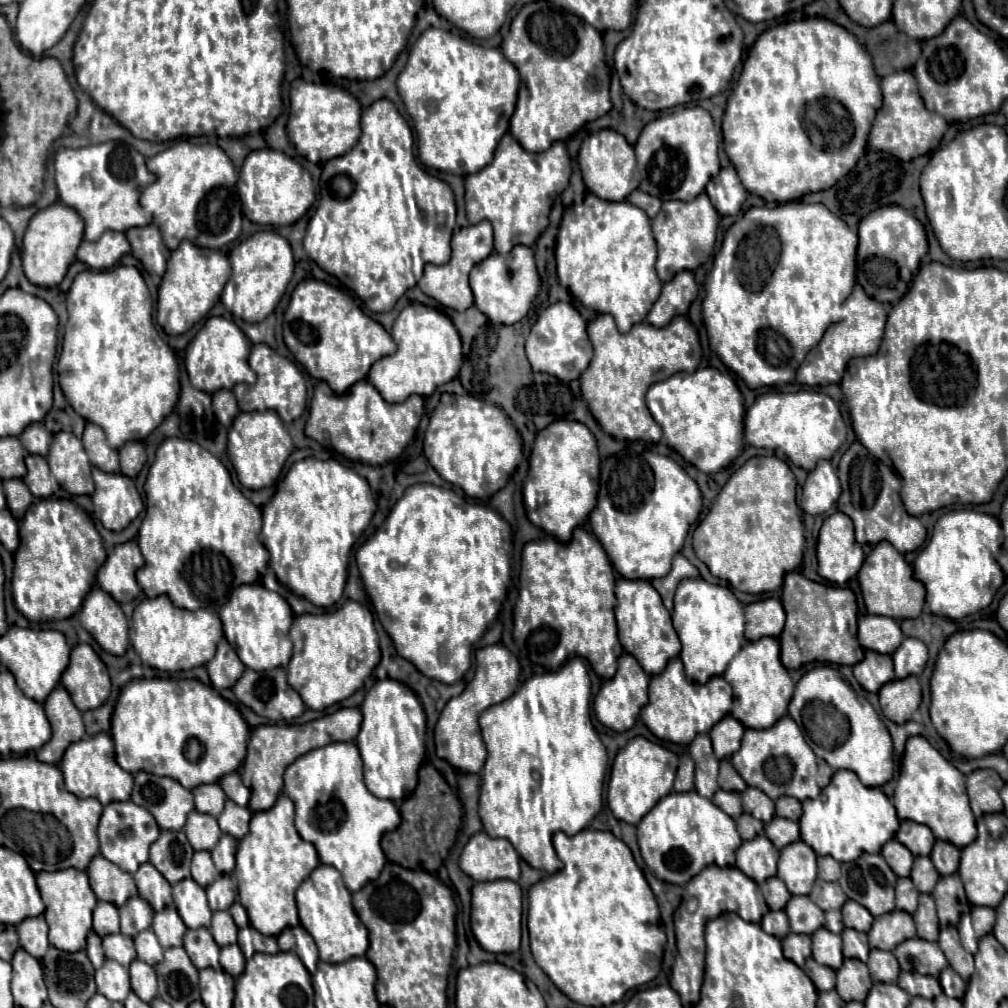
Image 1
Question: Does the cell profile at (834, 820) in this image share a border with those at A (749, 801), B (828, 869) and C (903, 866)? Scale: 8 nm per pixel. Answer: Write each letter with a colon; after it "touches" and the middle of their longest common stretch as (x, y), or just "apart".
A: apart
B: touches (830, 856)
C: touches (884, 843)

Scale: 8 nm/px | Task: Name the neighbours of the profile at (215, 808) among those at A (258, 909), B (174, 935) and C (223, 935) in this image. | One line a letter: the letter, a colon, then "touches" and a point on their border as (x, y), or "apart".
A: apart
B: apart
C: apart

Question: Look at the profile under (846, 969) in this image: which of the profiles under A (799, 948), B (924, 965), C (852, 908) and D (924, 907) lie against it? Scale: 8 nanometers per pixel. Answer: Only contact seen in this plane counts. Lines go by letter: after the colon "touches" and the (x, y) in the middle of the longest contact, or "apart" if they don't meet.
A: apart
B: apart
C: apart
D: apart

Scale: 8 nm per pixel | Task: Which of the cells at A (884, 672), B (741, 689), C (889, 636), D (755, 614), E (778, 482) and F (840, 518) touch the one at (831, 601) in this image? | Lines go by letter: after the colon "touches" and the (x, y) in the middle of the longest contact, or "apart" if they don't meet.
A: touches (861, 660)
B: touches (784, 665)
C: touches (858, 636)
D: touches (785, 616)
E: touches (783, 577)
F: touches (838, 585)

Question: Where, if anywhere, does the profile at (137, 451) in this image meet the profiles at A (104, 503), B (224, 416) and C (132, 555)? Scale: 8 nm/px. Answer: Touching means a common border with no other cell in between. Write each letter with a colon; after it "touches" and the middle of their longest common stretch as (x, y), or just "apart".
A: touches (126, 475)
B: apart
C: apart

